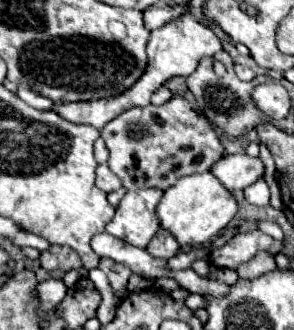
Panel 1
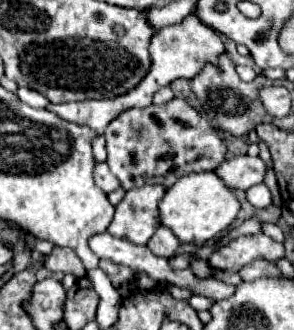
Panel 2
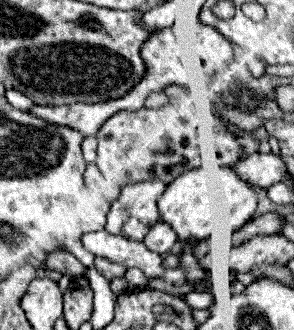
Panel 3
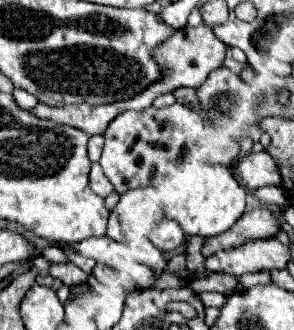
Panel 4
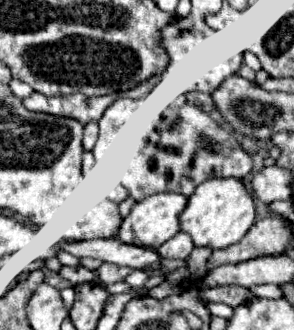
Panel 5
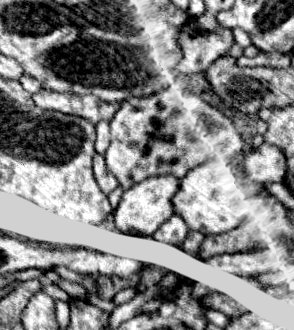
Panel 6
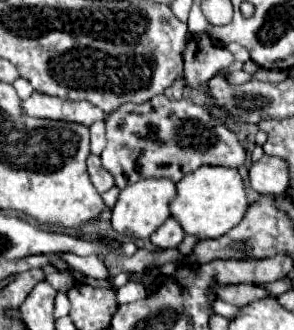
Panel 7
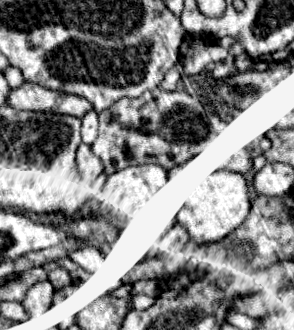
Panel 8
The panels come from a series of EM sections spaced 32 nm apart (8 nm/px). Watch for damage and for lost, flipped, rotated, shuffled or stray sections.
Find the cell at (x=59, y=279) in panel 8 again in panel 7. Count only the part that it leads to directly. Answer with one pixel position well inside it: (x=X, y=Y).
(x=58, y=280)

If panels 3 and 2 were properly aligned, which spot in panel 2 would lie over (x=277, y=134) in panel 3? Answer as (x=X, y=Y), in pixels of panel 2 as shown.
(x=267, y=137)

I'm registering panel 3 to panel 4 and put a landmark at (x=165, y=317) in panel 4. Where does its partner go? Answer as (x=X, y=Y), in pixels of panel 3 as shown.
(x=153, y=319)

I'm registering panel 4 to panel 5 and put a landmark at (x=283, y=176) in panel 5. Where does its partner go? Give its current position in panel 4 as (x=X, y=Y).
(x=274, y=162)

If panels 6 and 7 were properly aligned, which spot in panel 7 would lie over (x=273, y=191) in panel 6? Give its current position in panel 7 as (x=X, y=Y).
(x=273, y=202)

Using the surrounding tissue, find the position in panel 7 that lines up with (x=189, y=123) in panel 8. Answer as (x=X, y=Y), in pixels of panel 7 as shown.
(x=197, y=132)

